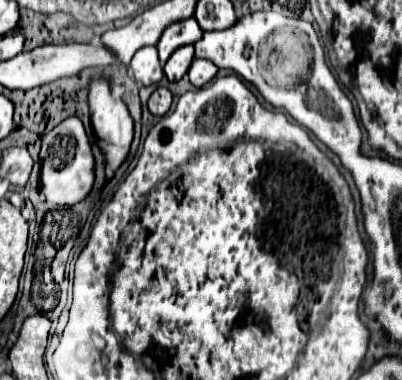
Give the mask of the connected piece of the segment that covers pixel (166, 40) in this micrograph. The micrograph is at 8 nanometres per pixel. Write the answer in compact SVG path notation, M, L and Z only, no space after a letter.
M194 17L168 25L156 45L156 49L160 53L160 63L166 63L166 59L172 55L172 51L176 51L178 47L196 43L200 37L202 37L202 29Z

